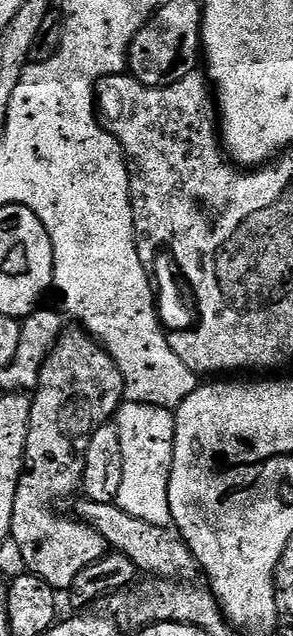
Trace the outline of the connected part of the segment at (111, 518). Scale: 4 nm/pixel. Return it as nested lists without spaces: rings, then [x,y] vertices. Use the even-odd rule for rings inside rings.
[[[86,497],[80,500],[73,512],[74,518],[101,533],[112,552],[129,557],[136,572],[143,574],[144,571],[147,574],[144,576],[172,581],[191,581],[194,580],[191,579],[194,575],[200,574],[199,563],[178,531],[171,527],[149,525],[147,521],[137,521],[137,517],[129,517],[129,513],[125,513],[125,509],[121,509],[118,502],[102,503]]]

